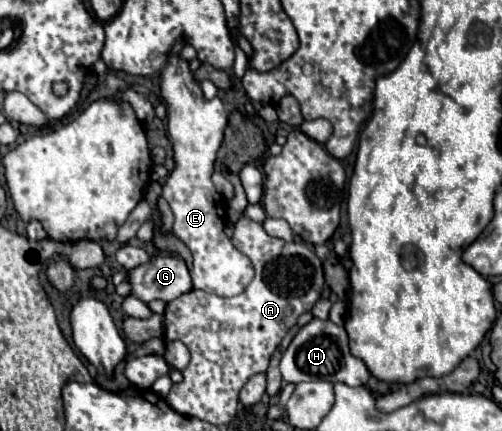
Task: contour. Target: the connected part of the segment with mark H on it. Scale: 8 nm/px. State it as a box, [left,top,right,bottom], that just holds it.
[281,318,369,386]

